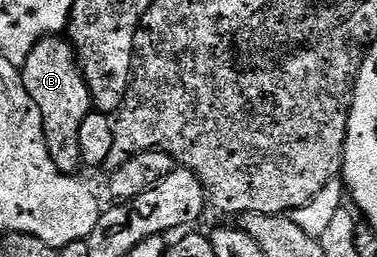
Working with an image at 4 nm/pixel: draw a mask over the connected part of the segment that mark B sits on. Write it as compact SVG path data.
M62 35L44 36L39 45L21 65L25 90L29 90L29 98L37 102L43 119L45 142L49 146L49 158L53 158L53 166L64 176L75 176L78 168L84 167L81 158L81 122L93 110L91 91L79 69L79 61L75 59L75 49L70 39Z

